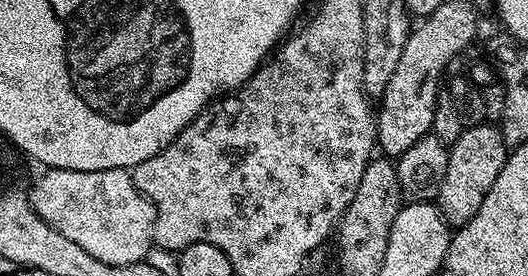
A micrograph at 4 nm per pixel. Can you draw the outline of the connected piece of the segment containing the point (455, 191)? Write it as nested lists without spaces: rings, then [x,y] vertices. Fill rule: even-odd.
[[[483,123],[467,125],[463,128],[460,139],[449,146],[448,171],[444,171],[444,183],[440,183],[440,191],[436,198],[438,210],[451,227],[461,227],[480,211],[480,203],[484,203],[484,195],[496,183],[496,175],[504,167],[508,156],[508,147],[502,138],[502,130],[497,124]]]

